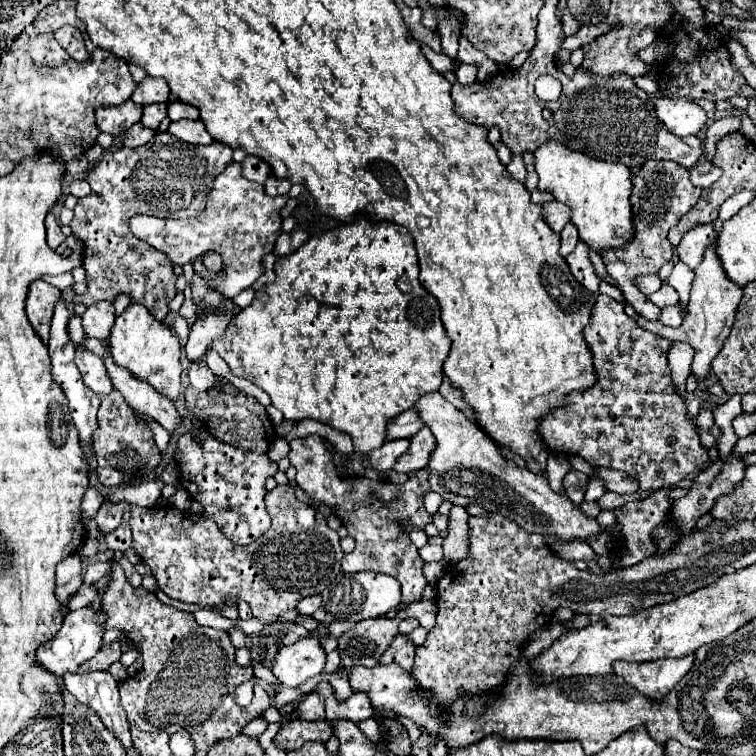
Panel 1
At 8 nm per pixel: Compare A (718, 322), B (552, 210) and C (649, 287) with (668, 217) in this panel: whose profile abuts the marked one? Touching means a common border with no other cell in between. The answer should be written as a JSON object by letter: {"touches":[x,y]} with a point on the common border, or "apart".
{"A":{"touches":[648,319]},"B":"apart","C":{"touches":[638,286]}}

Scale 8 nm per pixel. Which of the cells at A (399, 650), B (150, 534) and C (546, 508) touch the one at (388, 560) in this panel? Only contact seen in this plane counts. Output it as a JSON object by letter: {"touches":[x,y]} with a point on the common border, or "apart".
{"A":"apart","B":{"touches":[341,562]},"C":{"touches":[428,478]}}

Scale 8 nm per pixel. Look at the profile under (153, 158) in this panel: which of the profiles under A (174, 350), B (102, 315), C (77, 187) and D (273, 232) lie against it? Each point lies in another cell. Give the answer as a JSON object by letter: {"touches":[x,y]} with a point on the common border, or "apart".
{"A":{"touches":[148,310]},"B":{"touches":[100,301]},"C":{"touches":[90,188]},"D":{"touches":[171,218]}}

